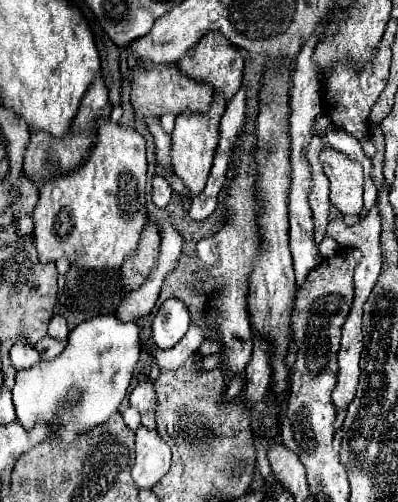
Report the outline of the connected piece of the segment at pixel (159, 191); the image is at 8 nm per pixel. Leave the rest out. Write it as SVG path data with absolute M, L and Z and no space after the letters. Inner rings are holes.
M156 174L154 180L152 180L152 200L154 200L154 204L158 208L164 208L164 206L168 206L170 198L172 198L172 190L170 190L168 182L162 176Z

